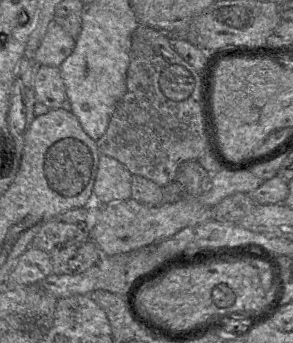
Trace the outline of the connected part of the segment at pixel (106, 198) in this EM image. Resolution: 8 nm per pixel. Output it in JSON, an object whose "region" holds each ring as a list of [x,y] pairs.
{"region":[[[100,153],[93,187],[94,199],[108,204],[131,198],[132,176],[122,163]]]}

